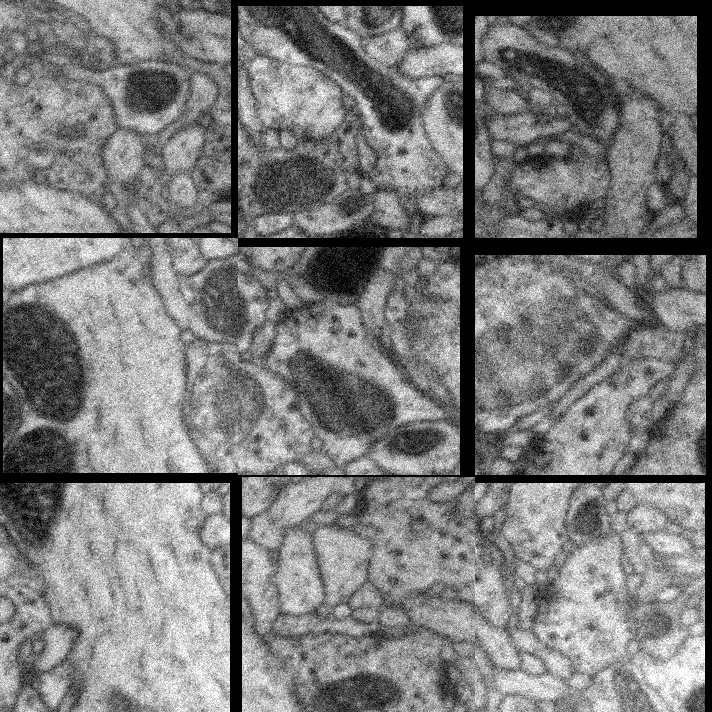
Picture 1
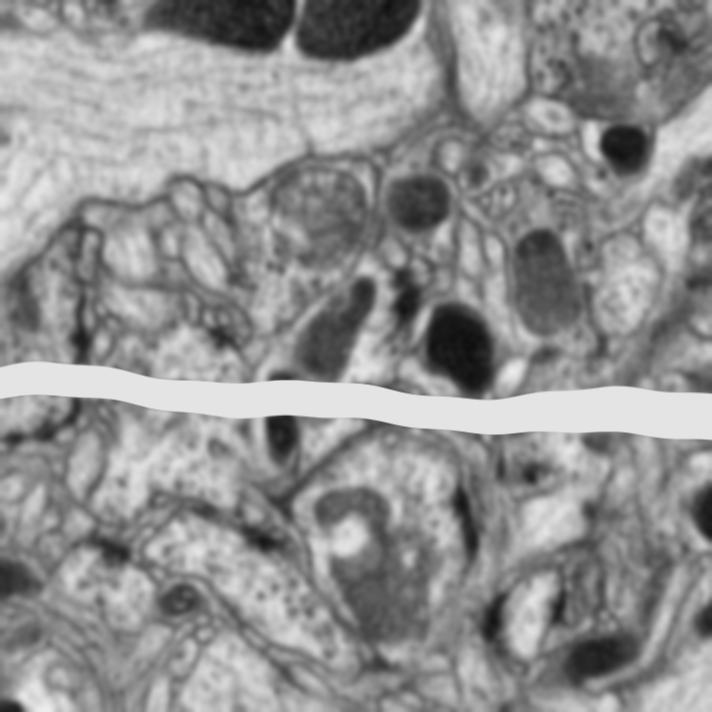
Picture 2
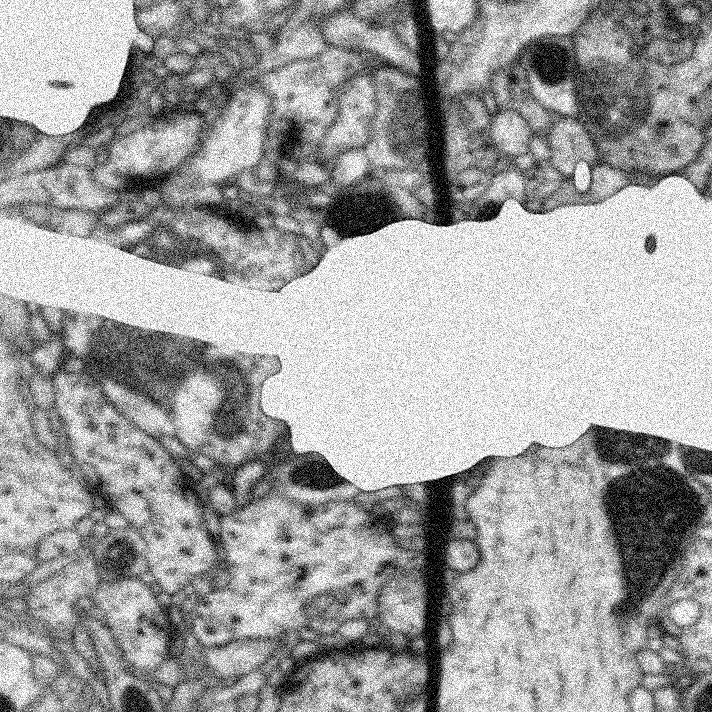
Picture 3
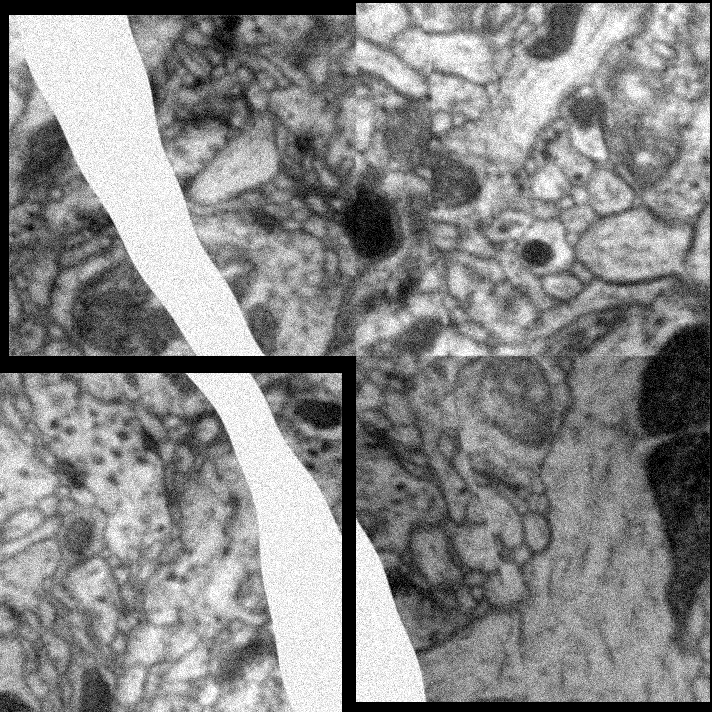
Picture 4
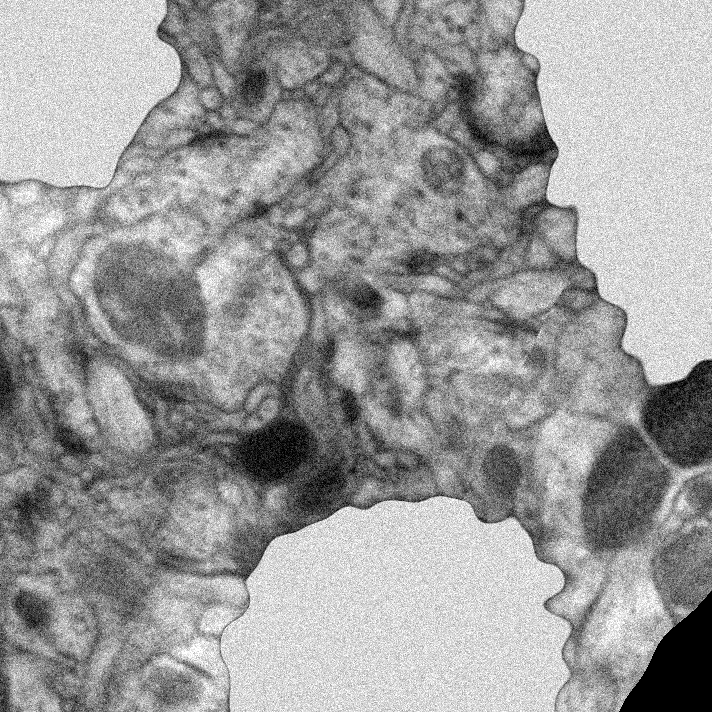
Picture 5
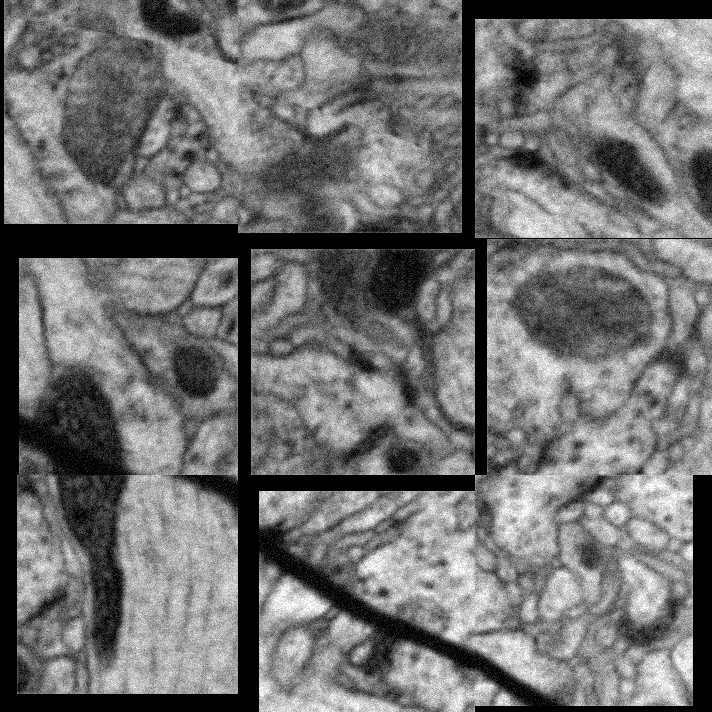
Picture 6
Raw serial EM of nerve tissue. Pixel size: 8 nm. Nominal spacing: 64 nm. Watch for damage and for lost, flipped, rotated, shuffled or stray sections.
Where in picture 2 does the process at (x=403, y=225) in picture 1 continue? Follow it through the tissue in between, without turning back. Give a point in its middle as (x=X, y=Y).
(x=510, y=375)

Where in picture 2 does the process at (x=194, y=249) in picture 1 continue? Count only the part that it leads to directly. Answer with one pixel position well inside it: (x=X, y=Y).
(x=451, y=155)

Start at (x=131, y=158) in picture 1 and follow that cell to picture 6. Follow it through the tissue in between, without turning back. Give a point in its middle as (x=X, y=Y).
(x=143, y=194)

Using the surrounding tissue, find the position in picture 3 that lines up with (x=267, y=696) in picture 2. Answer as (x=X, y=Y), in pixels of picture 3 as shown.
(x=21, y=459)

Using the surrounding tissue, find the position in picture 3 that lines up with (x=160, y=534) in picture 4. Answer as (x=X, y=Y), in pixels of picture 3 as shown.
(x=205, y=564)

